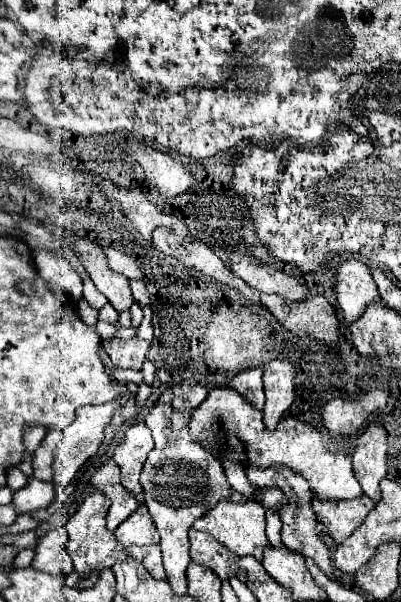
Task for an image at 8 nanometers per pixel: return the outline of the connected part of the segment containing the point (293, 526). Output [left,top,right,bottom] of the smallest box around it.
[247,466,321,554]

